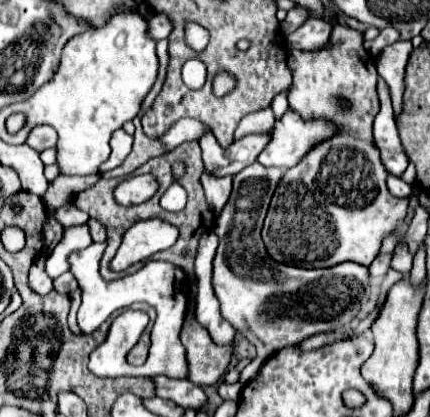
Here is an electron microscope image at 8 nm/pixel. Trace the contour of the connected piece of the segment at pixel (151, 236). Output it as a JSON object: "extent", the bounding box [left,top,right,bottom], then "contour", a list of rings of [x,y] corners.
{"extent":[115,218,178,270],"contour":[[[159,218],[141,220],[133,224],[123,234],[123,242],[115,254],[115,270],[125,270],[131,264],[151,258],[159,250],[171,248],[178,236],[177,227]]]}

